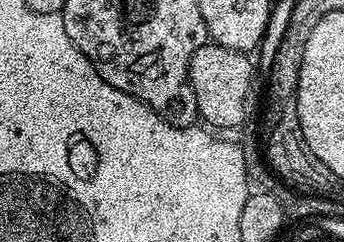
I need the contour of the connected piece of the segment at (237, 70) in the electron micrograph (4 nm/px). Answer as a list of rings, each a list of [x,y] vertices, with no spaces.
[[[211,41],[204,43],[190,57],[188,80],[194,89],[198,116],[209,128],[240,127],[248,115],[248,98],[252,95],[252,63],[243,51],[226,49]]]

